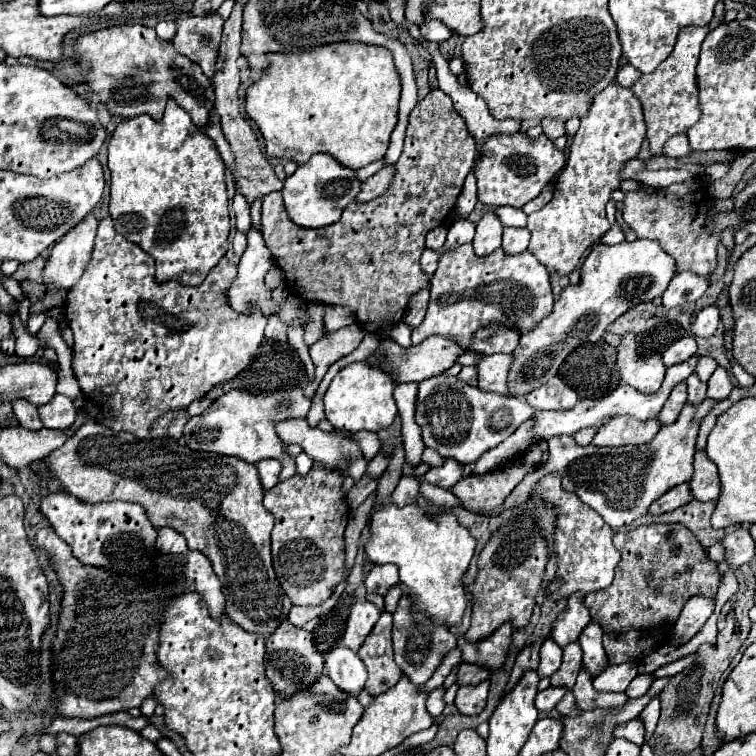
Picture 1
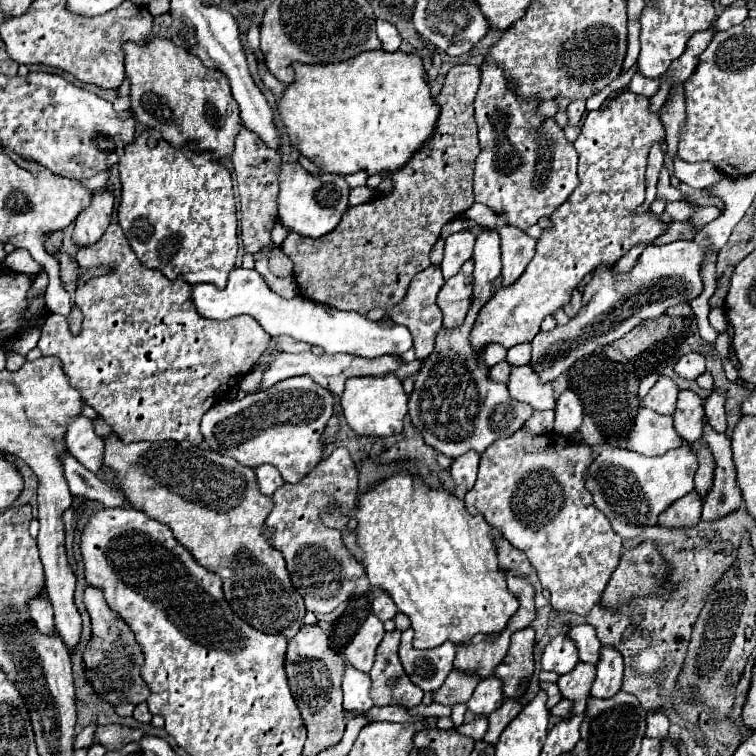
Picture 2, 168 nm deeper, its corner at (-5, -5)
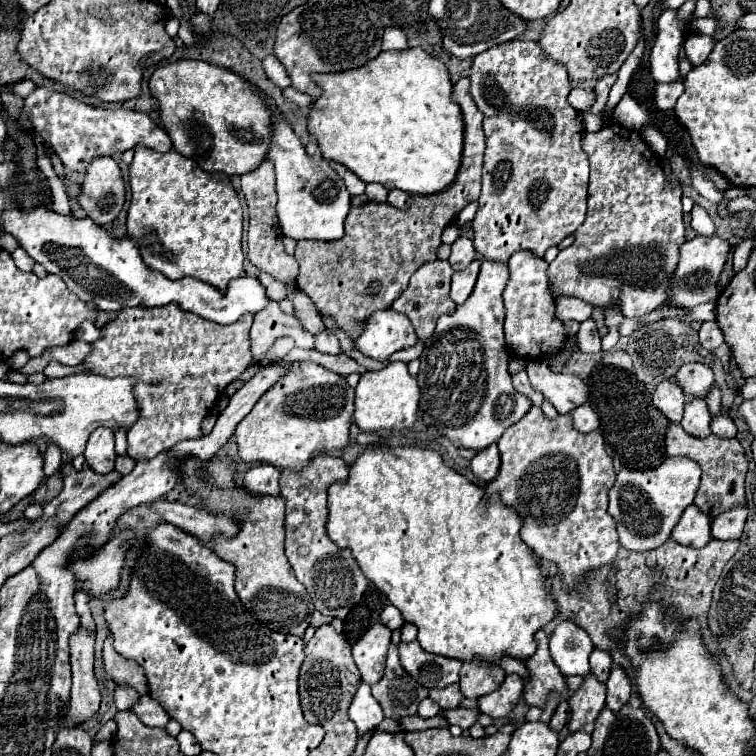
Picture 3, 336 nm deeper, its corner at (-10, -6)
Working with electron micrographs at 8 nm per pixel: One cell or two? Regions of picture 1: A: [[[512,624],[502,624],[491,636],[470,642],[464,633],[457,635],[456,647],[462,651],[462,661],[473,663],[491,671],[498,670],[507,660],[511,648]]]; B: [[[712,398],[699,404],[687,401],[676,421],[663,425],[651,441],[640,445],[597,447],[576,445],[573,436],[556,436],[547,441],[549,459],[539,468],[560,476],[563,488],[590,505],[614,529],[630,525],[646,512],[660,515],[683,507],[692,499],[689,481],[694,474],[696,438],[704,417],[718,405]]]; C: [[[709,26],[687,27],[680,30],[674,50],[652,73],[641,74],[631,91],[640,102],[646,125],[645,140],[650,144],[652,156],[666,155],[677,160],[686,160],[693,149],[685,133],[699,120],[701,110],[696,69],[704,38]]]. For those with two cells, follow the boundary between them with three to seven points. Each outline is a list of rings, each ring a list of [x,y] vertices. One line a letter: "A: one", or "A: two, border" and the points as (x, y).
A: one
B: two, border (688, 484), (676, 484), (660, 494), (649, 505), (648, 511)
C: two, border (684, 134), (674, 134), (663, 145), (663, 153)

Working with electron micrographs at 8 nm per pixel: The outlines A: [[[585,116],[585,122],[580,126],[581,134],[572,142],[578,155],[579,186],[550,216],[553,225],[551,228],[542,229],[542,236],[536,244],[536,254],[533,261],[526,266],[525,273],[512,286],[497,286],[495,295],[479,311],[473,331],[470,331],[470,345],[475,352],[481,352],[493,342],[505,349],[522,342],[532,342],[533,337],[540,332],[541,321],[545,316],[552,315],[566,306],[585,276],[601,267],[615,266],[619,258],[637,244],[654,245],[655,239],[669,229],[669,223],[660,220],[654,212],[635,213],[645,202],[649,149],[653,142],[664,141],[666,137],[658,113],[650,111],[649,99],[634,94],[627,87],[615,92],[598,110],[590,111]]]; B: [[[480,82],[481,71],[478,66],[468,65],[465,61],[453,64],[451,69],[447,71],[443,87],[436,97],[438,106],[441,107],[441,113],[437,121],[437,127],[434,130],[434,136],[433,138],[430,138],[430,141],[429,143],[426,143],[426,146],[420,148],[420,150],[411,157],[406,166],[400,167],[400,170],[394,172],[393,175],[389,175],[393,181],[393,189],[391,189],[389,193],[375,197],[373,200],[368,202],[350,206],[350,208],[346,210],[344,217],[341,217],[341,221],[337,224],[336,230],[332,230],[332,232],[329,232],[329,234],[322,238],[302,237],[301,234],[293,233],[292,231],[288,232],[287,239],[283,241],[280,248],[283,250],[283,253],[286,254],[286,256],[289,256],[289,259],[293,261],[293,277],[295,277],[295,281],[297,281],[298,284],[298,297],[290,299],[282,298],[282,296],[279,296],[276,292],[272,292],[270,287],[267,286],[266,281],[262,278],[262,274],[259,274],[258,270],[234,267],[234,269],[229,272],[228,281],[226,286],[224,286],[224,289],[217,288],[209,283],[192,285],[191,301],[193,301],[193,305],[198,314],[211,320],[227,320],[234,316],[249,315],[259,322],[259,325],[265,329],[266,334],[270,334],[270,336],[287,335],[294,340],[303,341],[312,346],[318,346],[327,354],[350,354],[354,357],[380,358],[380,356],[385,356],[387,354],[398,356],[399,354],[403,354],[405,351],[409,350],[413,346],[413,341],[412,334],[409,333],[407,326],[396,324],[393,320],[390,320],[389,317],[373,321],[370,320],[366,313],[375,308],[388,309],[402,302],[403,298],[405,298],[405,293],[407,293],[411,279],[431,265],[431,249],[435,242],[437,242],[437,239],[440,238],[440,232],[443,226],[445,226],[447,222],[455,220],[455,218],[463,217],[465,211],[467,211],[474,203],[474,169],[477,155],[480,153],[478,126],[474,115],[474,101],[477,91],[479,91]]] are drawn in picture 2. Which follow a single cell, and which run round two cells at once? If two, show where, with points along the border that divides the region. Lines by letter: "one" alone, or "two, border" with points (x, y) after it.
A: one
B: two, border (299, 296), (319, 303), (325, 303), (341, 310), (353, 310), (365, 314)

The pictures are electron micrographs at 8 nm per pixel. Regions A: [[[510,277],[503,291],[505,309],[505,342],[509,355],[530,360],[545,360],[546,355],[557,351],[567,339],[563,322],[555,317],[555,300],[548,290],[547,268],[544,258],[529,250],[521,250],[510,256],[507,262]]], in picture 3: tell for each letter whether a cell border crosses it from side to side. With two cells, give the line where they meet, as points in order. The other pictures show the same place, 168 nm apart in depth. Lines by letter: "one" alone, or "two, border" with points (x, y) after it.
A: one

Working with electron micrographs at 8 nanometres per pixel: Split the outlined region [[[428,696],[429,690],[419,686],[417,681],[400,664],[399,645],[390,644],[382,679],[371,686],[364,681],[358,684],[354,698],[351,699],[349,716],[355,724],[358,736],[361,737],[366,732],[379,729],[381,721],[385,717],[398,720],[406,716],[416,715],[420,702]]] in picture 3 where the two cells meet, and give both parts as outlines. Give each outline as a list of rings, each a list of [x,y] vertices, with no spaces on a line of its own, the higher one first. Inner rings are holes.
[[[394,644],[389,646],[382,679],[378,680],[375,685],[371,685],[371,693],[374,699],[380,703],[385,717],[394,720],[416,715],[420,702],[429,696],[429,690],[426,687],[419,686],[417,681],[404,670],[400,664],[399,645]]]
[[[364,681],[358,684],[354,698],[351,699],[349,716],[360,737],[366,732],[379,729],[385,718],[380,703],[372,696],[371,686]]]

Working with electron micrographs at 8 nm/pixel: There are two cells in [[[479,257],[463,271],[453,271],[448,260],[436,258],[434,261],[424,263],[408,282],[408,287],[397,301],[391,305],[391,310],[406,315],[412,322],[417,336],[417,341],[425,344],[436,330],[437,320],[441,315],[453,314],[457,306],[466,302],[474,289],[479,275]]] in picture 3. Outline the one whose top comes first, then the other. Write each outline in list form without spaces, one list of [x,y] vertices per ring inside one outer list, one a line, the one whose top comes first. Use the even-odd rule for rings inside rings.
[[[479,257],[469,267],[463,271],[456,271],[451,277],[450,297],[456,306],[462,306],[466,302],[474,289],[479,275]]]
[[[436,258],[434,261],[424,263],[408,282],[408,287],[397,301],[391,305],[391,310],[406,315],[406,318],[412,322],[417,336],[417,341],[425,344],[436,330],[437,320],[441,315],[453,314],[457,306],[450,297],[451,277],[455,273],[448,260]]]

